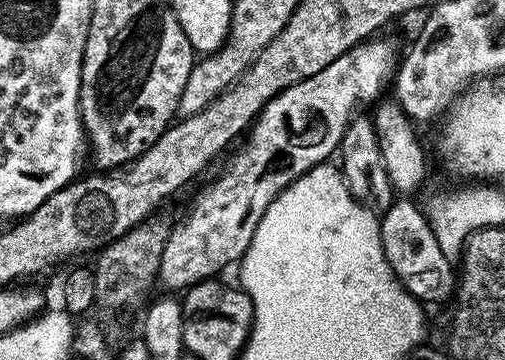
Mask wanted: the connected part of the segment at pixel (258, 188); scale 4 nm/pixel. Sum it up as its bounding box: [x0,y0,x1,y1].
[157,38,396,293]

